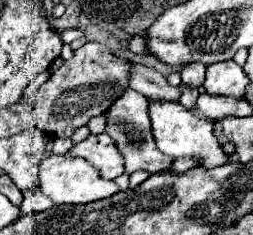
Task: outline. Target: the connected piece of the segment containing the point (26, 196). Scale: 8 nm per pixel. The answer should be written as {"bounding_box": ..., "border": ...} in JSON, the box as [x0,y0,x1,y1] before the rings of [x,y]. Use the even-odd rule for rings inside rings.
{"bounding_box":[21,190,53,214],"border":[[[41,190],[23,192],[23,204],[21,204],[21,212],[23,214],[43,212],[43,210],[47,210],[51,206],[53,206],[53,200],[49,200],[49,196],[45,196]]]}

